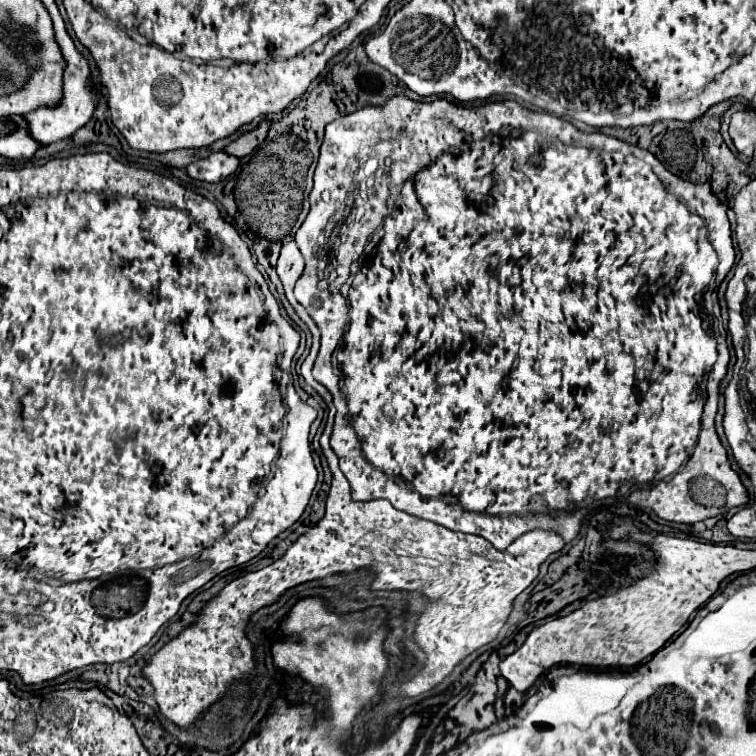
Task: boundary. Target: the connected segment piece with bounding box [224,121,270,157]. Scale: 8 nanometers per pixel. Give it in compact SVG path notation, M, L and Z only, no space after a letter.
M262 121L262 125L256 127L254 131L248 131L248 133L244 133L244 135L240 135L236 141L228 143L228 145L224 147L224 153L234 155L234 157L250 155L250 153L264 141L264 137L266 137L266 133L268 133L268 127L270 127L270 123L268 123L268 121Z

